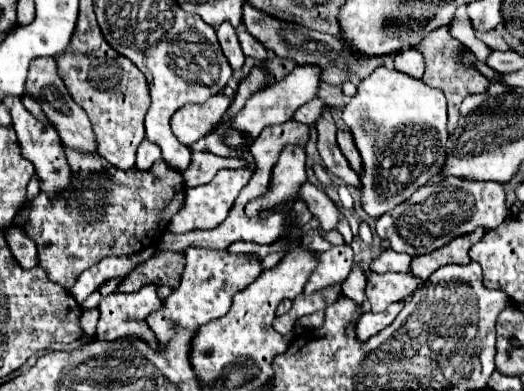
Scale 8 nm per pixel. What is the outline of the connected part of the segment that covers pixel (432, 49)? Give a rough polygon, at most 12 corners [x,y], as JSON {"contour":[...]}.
{"contour":[[448,26],[416,46],[428,68],[428,86],[448,100],[448,132],[470,94],[486,92],[488,78],[456,62],[462,44]]}

